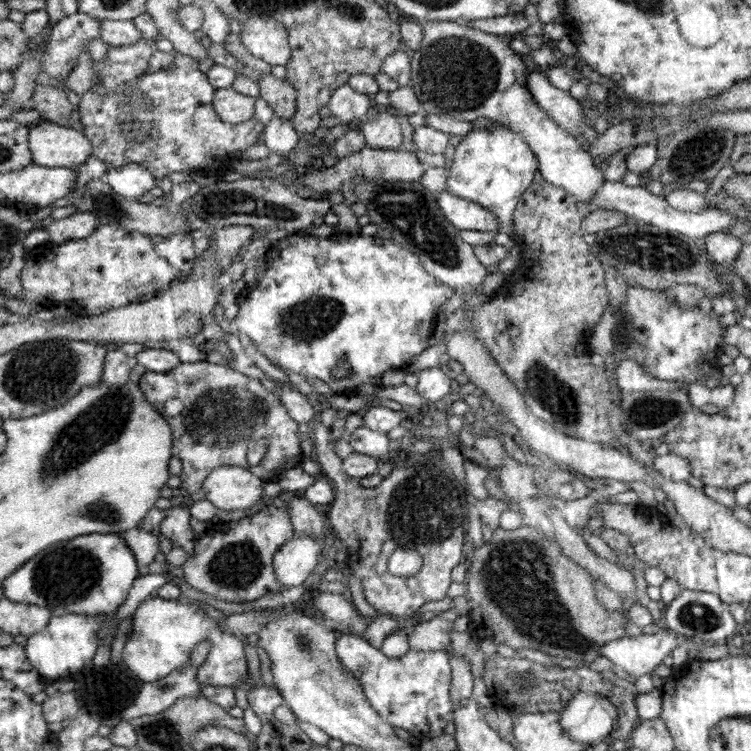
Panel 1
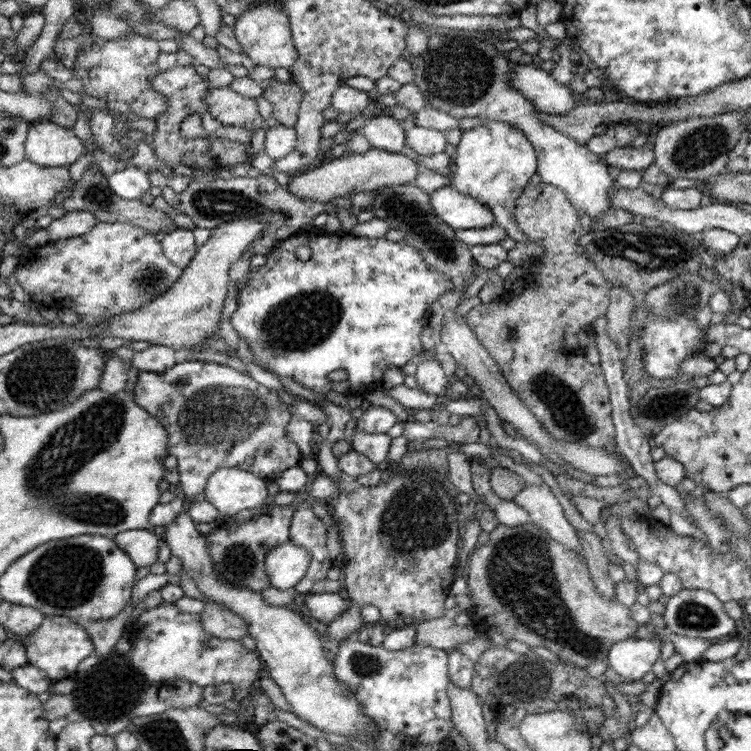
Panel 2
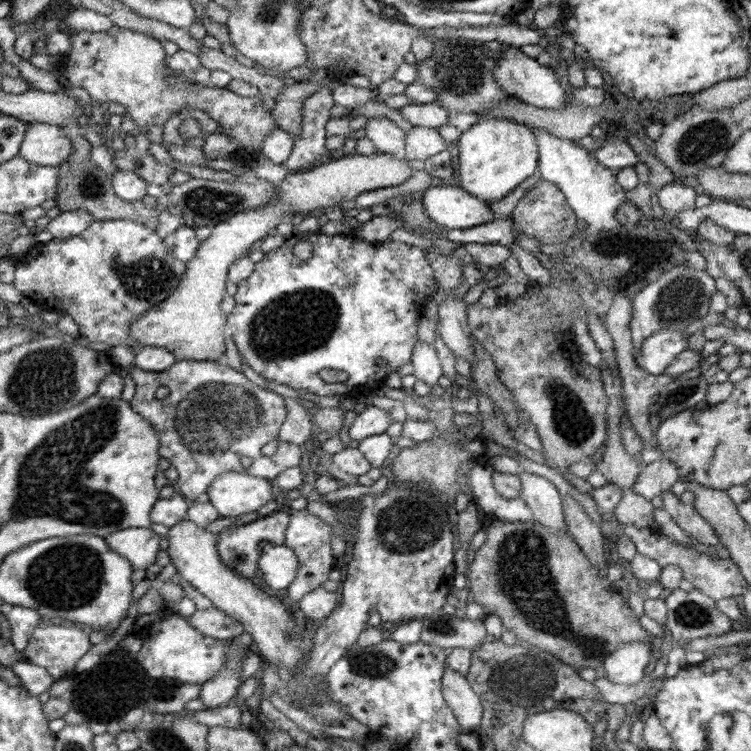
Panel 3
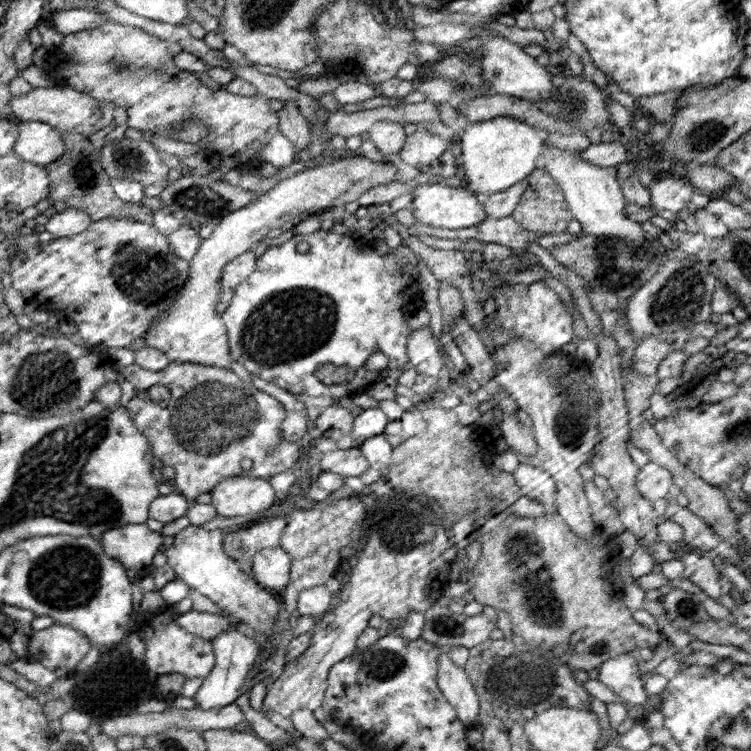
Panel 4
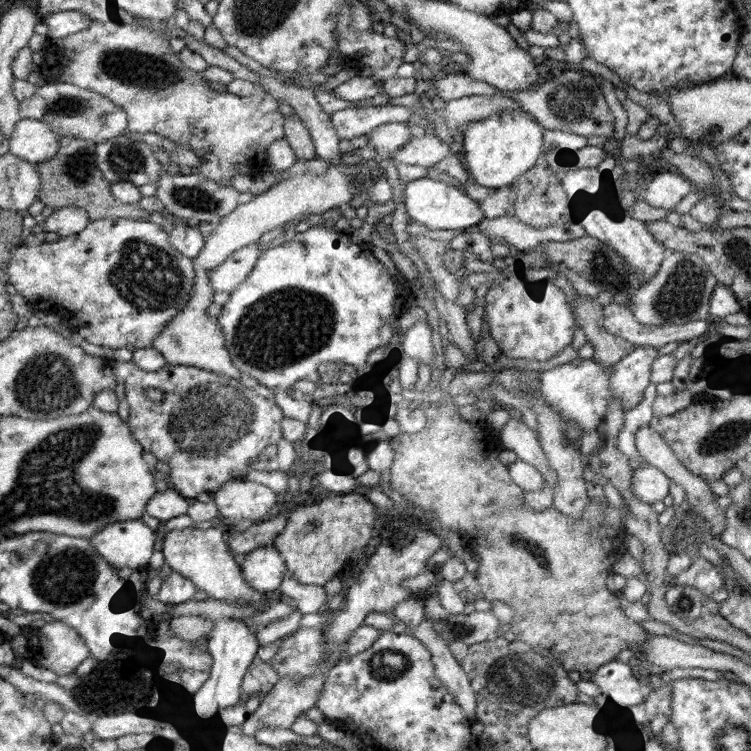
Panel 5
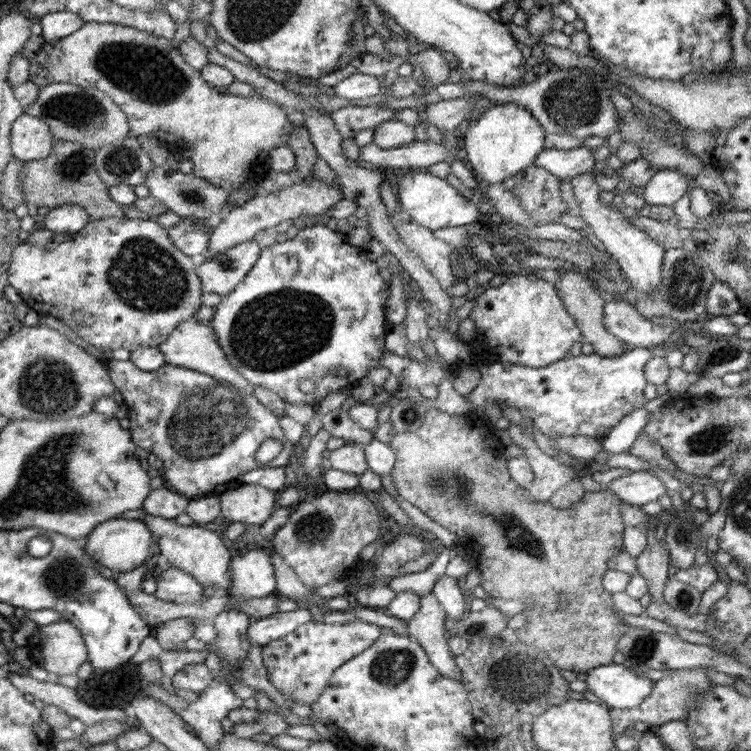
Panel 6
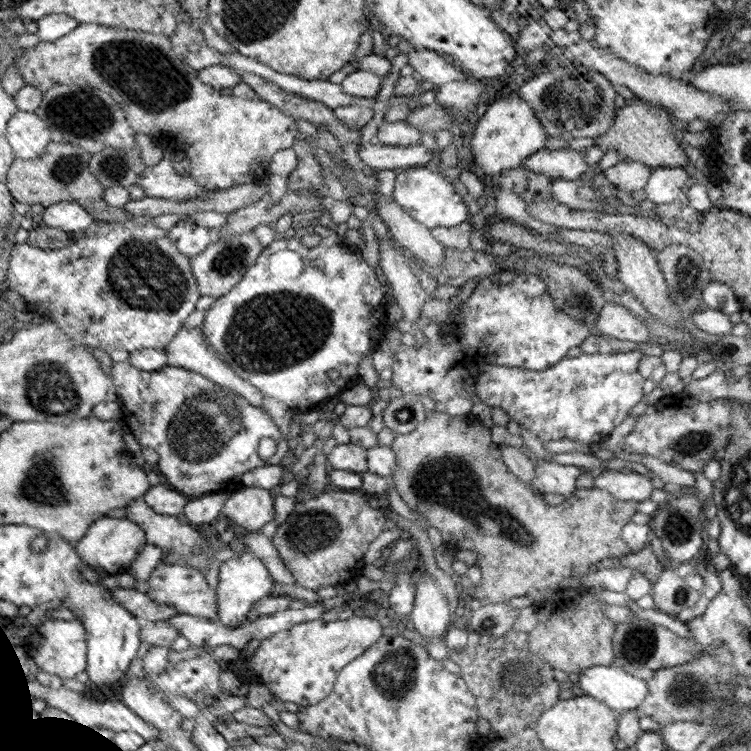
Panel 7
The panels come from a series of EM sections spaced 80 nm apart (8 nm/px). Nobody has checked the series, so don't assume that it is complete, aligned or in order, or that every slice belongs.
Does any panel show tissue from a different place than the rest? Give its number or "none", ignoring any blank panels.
none

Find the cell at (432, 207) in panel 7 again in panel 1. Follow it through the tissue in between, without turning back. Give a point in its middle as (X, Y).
(466, 215)

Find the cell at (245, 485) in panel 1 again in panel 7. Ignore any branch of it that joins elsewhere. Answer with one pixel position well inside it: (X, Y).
(251, 508)

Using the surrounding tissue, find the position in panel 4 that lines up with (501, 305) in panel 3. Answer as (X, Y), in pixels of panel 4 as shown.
(501, 305)

